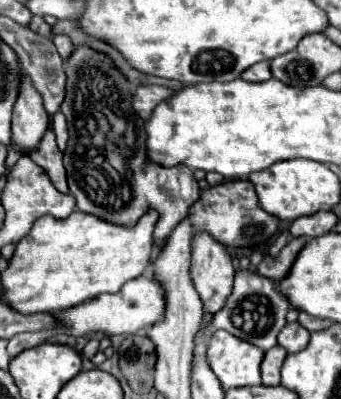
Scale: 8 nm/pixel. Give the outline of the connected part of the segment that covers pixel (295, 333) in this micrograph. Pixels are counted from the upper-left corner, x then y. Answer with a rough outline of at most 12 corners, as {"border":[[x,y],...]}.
{"border":[[289,322],[279,332],[279,346],[301,352],[309,344],[309,330]]}

